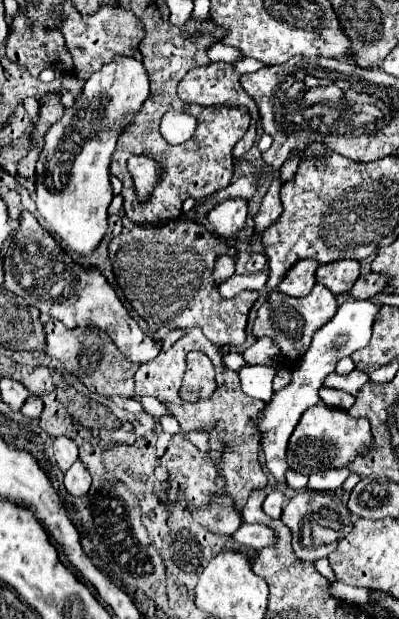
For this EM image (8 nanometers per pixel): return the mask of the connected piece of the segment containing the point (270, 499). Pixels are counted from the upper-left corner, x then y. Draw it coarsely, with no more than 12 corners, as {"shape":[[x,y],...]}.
{"shape":[[270,491],[264,513],[280,519],[284,501],[282,491]]}

